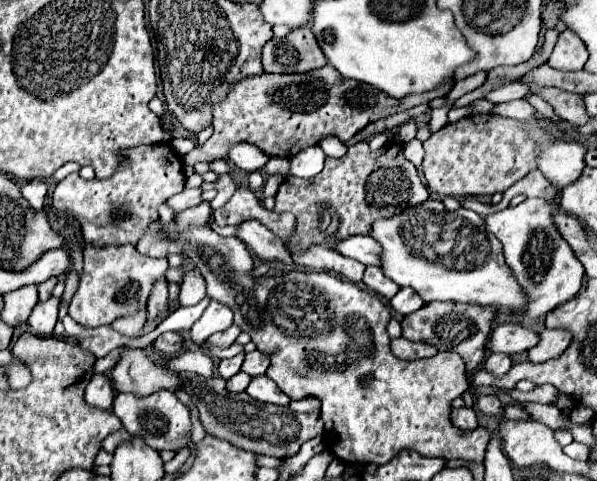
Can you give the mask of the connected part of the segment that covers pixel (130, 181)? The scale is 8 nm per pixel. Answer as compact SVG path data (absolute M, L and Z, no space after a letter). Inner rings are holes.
M138 145L128 149L126 155L130 161L122 165L122 169L118 169L118 173L114 173L110 179L86 181L74 173L62 179L54 189L54 209L64 209L66 213L74 215L74 219L80 223L86 245L136 245L138 237L146 233L148 225L160 219L158 207L186 185L184 163L170 145Z

